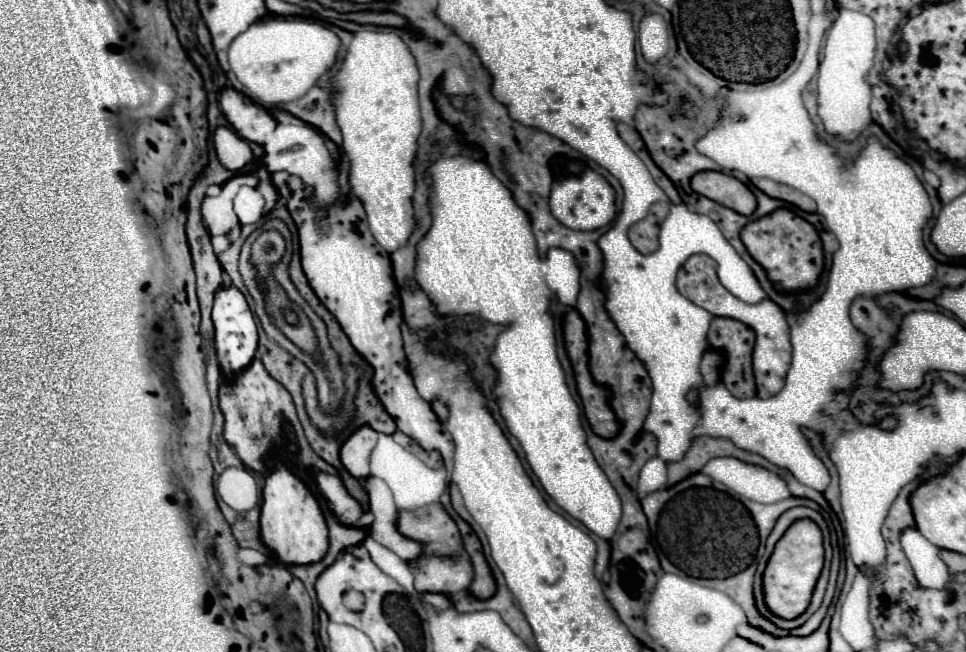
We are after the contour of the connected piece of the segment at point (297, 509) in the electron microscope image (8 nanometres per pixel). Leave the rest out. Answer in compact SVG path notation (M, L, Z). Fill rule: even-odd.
M269 462L271 472L265 476L263 506L261 506L261 538L283 564L313 564L319 562L329 548L329 532L317 500L307 486L283 464Z

